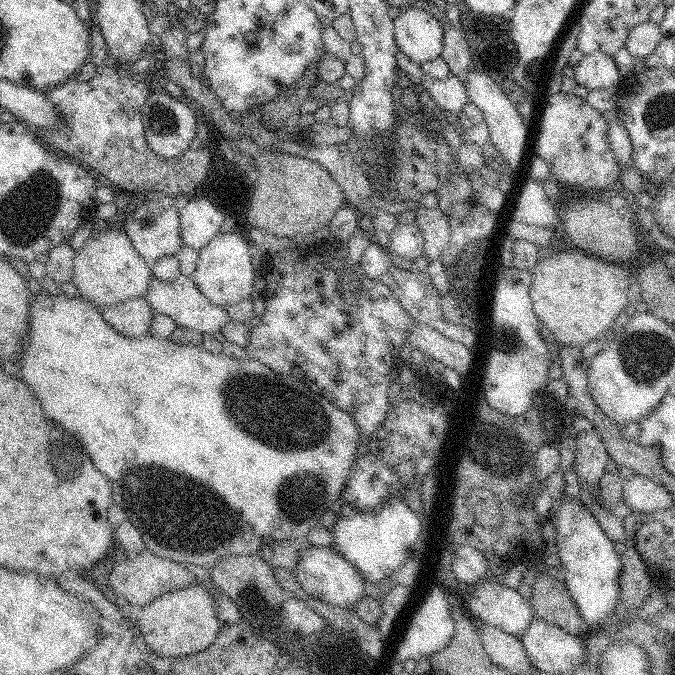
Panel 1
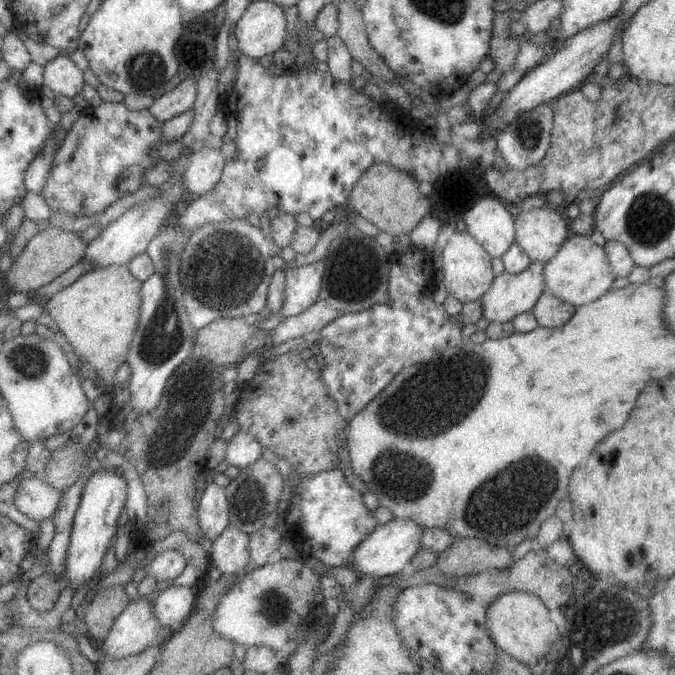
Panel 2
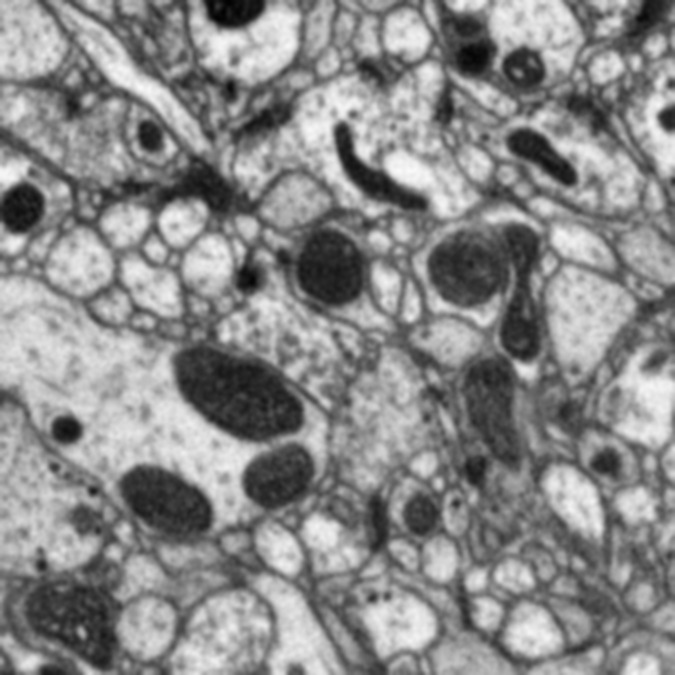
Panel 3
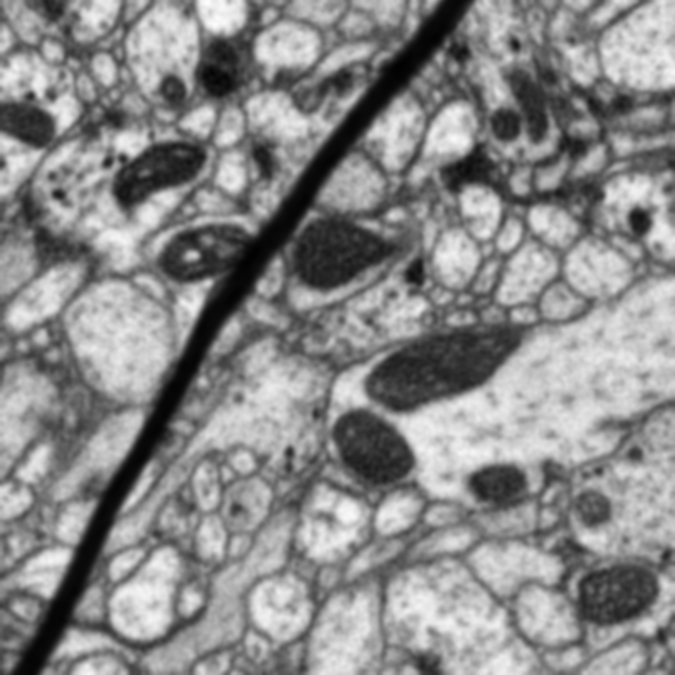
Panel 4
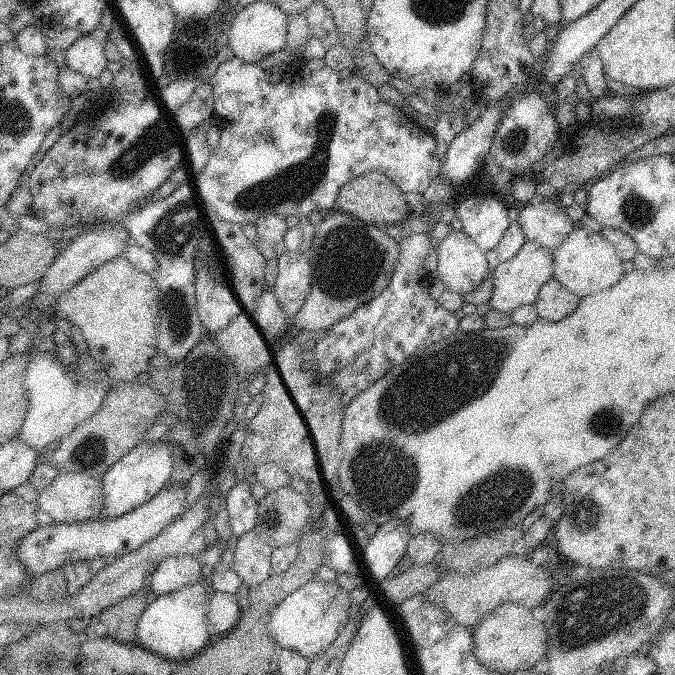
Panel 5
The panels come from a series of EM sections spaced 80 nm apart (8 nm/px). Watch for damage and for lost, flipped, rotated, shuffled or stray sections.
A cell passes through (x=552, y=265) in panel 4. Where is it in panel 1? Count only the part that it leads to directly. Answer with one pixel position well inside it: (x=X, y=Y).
(x=180, y=300)

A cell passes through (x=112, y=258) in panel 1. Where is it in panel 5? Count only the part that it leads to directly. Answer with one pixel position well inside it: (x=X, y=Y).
(x=586, y=264)

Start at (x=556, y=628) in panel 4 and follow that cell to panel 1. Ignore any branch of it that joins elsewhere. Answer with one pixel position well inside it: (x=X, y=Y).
(x=176, y=626)

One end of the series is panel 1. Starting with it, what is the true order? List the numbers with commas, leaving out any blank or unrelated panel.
1, 2, 3, 5, 4

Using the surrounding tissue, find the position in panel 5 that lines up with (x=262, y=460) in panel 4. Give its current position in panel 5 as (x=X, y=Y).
(x=300, y=477)

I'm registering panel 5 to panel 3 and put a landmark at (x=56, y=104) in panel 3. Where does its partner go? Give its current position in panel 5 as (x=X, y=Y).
(x=607, y=108)

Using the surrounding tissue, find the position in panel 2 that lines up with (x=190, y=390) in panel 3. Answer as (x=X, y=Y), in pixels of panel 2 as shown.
(x=487, y=386)

